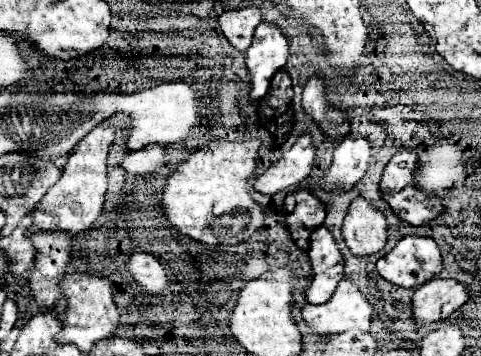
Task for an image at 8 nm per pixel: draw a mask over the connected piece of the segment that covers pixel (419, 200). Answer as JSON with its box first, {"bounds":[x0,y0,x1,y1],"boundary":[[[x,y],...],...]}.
{"bounds":[379,150,443,226],"boundary":[[[399,150],[391,160],[389,164],[385,166],[383,170],[383,176],[381,176],[381,182],[379,182],[379,192],[381,192],[381,198],[391,206],[391,210],[407,224],[411,226],[419,226],[419,224],[425,224],[433,218],[437,218],[441,212],[443,212],[443,206],[441,206],[441,200],[437,196],[425,196],[423,192],[417,192],[413,188],[413,178],[415,178],[415,172],[417,172],[417,156],[413,150]]]}

